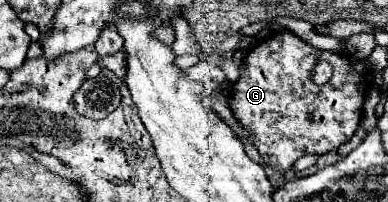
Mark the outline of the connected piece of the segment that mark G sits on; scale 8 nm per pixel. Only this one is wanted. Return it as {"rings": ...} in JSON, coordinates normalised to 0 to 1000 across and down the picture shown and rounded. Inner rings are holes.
{"rings":[[[719,149],[693,188],[673,198],[662,228],[652,228],[637,257],[637,317],[642,317],[637,347],[595,426],[601,564],[637,644],[657,663],[657,733],[668,743],[683,812],[719,842],[745,842],[776,772],[843,762],[915,663],[925,624],[925,584],[936,564],[941,416],[925,406],[920,376],[899,356],[899,317],[905,317],[899,277],[889,287],[889,267],[874,277],[874,267],[817,248],[802,218],[781,208],[771,178],[760,178],[755,158]],[[822,297],[843,297],[858,327],[858,376],[832,426],[817,426],[802,406],[802,347]]]}

